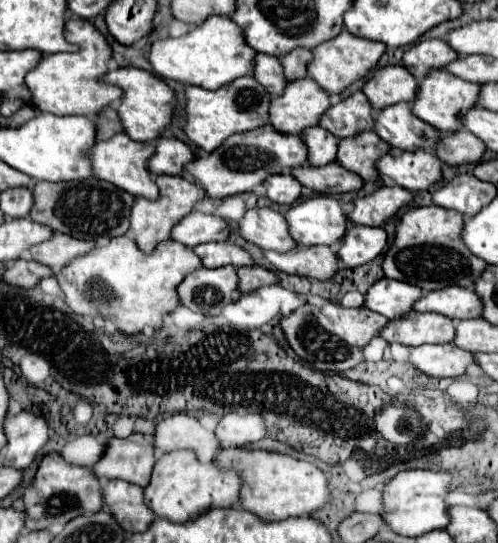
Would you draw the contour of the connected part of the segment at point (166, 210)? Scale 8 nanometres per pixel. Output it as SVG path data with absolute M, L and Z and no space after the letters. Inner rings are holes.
M158 175L156 185L160 189L158 199L150 201L146 197L134 197L134 205L130 209L130 231L142 253L152 253L152 249L160 241L166 241L170 237L170 229L174 227L174 223L184 215L188 215L194 203L198 203L204 197L204 191L200 187L196 187L194 183L186 181L180 175Z

